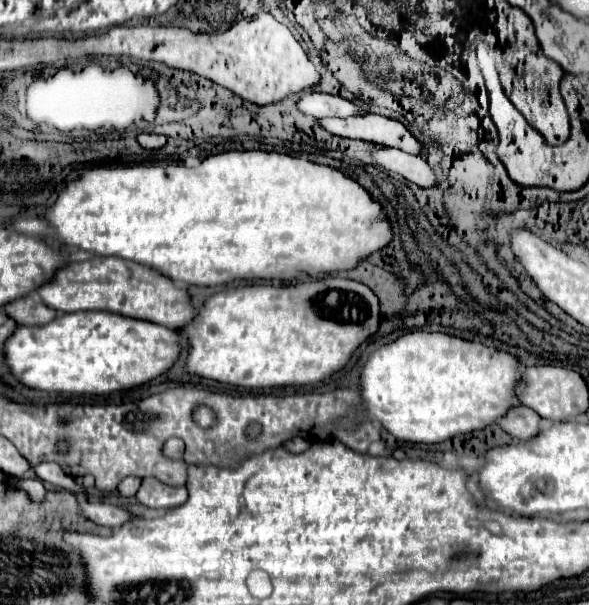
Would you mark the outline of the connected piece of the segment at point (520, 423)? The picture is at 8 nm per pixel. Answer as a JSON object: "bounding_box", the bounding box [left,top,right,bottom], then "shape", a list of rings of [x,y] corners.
{"bounding_box":[498,405,540,441],"shape":[[[514,405],[508,409],[508,413],[504,417],[500,417],[498,425],[510,437],[524,441],[538,433],[538,421],[540,421],[540,417],[532,409],[524,407],[524,405]]]}

